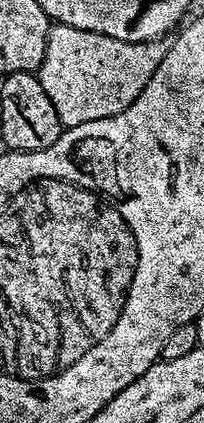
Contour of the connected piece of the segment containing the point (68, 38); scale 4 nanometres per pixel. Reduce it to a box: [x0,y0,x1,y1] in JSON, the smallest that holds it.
[38,24,169,126]

